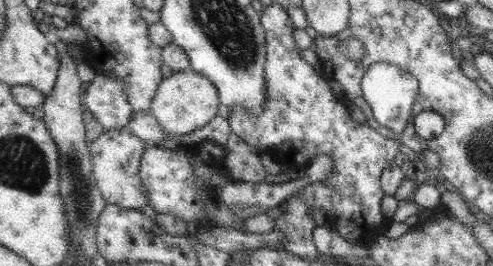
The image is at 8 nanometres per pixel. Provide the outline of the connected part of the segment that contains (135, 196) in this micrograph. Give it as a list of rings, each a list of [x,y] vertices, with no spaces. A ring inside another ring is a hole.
[[[126,126],[126,128],[120,130],[105,131],[105,133],[90,144],[90,146],[91,152],[93,153],[94,172],[98,180],[98,186],[100,186],[100,190],[102,190],[102,194],[106,197],[107,202],[138,211],[142,211],[145,206],[150,206],[150,192],[148,192],[148,188],[141,176],[144,155],[150,147],[150,144],[147,144],[142,138],[132,134]]]

